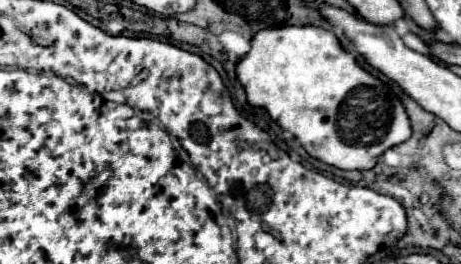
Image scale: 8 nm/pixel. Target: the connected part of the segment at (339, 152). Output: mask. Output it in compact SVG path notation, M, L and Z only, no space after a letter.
M282 26L260 30L252 38L252 50L236 64L236 76L246 88L252 106L264 106L272 120L292 132L304 150L330 166L342 170L370 170L392 146L412 136L410 118L400 98L376 76L364 70L354 54L346 52L334 32L316 26Z

